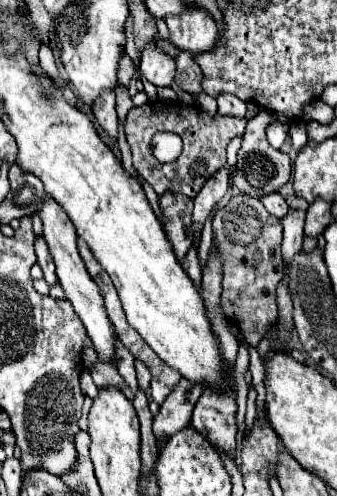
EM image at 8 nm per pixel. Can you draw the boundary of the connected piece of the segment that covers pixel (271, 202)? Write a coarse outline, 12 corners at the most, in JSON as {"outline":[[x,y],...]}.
{"outline":[[278,192],[260,198],[276,218],[286,216],[288,204]]}

